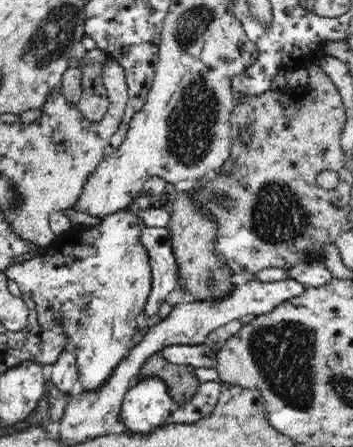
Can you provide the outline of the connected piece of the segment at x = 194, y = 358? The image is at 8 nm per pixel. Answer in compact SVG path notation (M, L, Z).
M205 343L200 345L171 345L159 351L169 363L189 365L193 368L215 367L216 351Z

